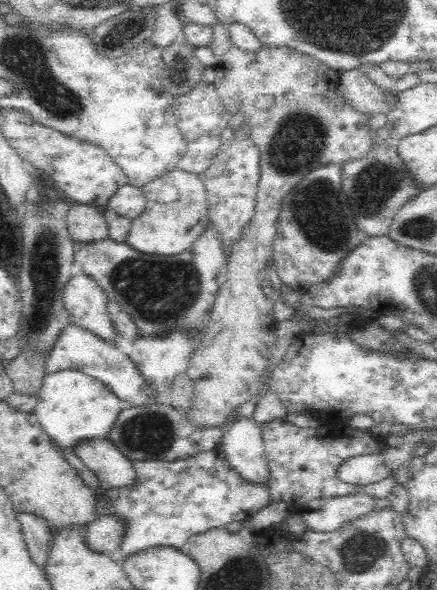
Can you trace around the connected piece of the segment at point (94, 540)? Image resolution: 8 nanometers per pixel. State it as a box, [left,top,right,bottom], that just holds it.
[84,515,123,554]

